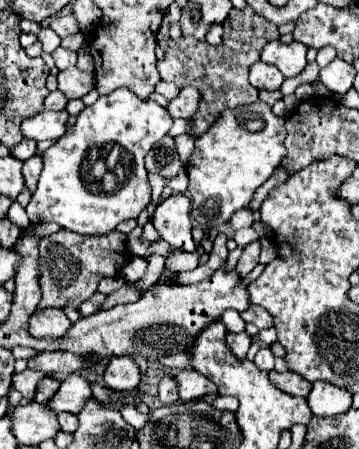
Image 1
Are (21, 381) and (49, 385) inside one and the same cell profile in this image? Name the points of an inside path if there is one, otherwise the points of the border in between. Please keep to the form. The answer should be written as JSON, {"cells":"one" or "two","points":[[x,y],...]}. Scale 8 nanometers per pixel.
{"cells":"two","points":[[35,400],[36,389],[38,388],[40,381],[42,381],[42,379],[45,377],[45,374]]}

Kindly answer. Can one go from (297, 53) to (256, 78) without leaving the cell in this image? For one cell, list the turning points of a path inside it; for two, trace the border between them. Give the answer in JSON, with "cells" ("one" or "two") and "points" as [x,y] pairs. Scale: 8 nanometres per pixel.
{"cells":"two","points":[[261,60],[264,63],[267,63],[268,65],[274,65],[274,67],[277,67],[282,72],[282,75],[284,75],[285,78]]}

